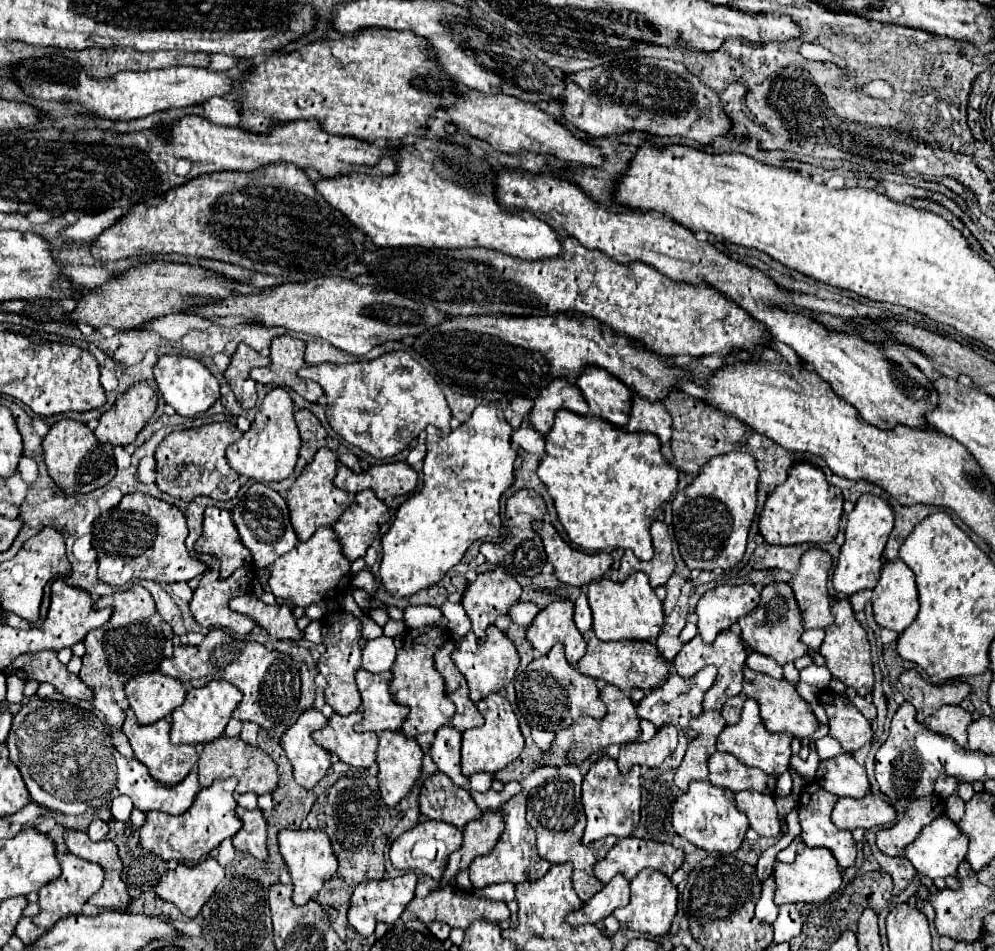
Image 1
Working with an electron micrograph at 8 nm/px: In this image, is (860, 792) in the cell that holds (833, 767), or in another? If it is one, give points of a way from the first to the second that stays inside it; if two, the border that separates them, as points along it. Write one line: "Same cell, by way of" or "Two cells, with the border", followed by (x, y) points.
Same cell, by way of (845, 786)

